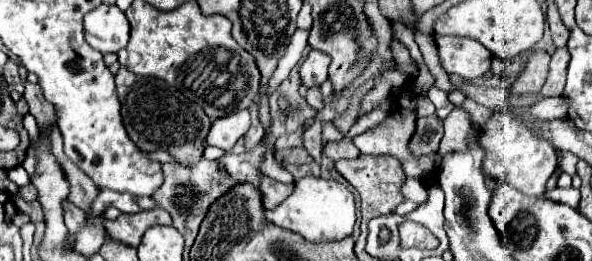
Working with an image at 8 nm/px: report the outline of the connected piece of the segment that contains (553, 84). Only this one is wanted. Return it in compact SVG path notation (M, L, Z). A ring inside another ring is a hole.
M558 48L552 54L550 74L548 74L548 80L546 80L544 88L540 90L540 94L544 98L548 98L548 96L562 96L564 82L566 82L566 66L568 66L568 60L570 60L570 54L568 54L566 48Z

